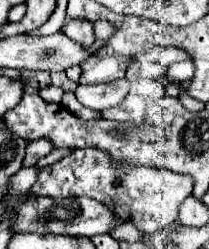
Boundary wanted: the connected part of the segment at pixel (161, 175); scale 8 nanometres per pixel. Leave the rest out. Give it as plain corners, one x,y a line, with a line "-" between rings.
73,149
61,161
43,167
31,195
47,197
91,197
111,209
119,219
131,221
143,233
155,233
173,225
179,217
179,205
191,195
193,179
167,169
121,169
117,163
99,149

